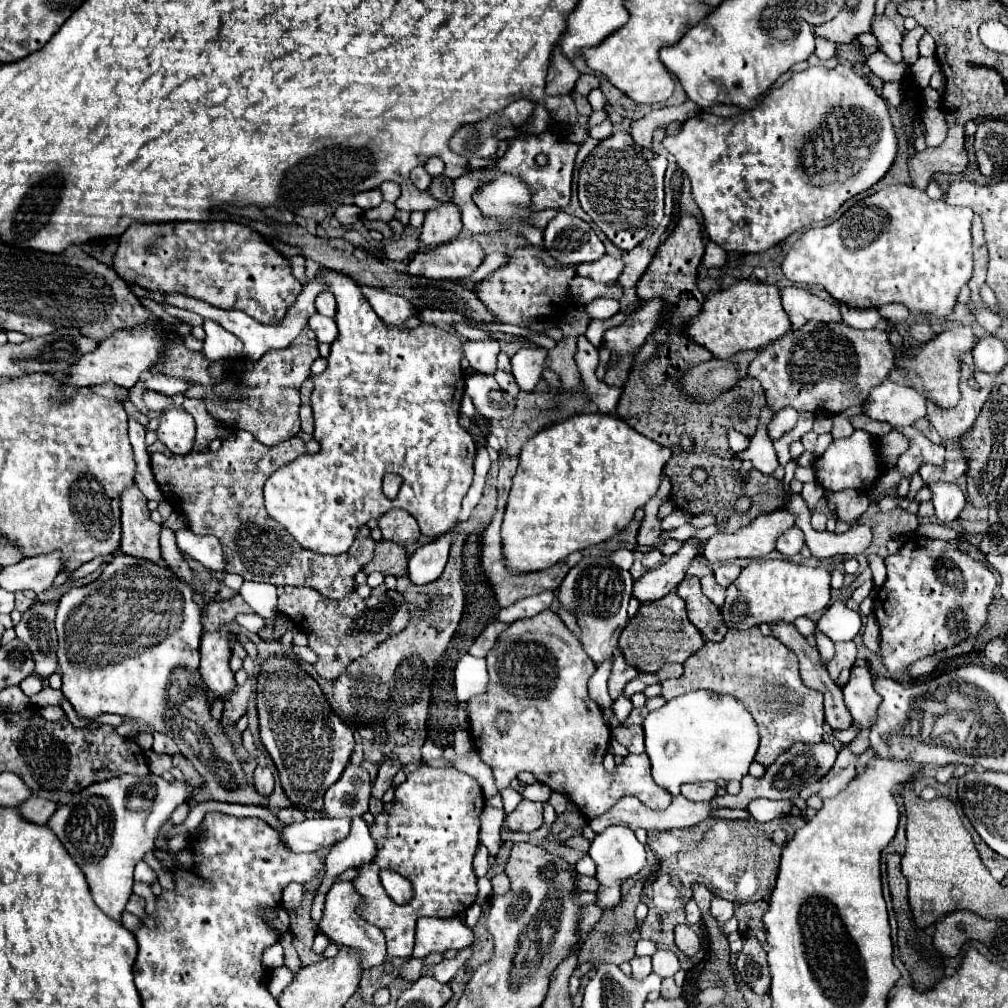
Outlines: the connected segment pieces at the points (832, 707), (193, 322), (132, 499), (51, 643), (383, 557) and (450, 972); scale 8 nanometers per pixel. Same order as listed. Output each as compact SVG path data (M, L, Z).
M828 681L828 685L820 683L818 687L824 693L824 713L826 713L826 723L832 729L846 729L852 725L852 715L842 699L842 689Z
M167 303L162 304L161 307L172 317L188 323L192 327L202 326L204 323L204 319L191 311L180 309Z
M130 485L120 495L122 509L122 539L120 549L126 555L142 557L158 563L160 557L160 525L150 519L150 511L146 507L146 497L136 485Z
M56 601L36 603L22 613L22 621L14 627L16 637L28 645L36 659L34 675L50 677L58 669L56 659Z
M380 539L374 549L374 559L368 565L364 565L364 571L366 573L380 571L384 575L398 577L398 575L406 573L406 565L408 565L406 549L394 541Z
M462 949L454 959L444 959L436 965L430 965L428 973L432 973L432 977L440 983L448 983L456 975L456 971L464 965L464 961L470 957L470 953L472 953L472 949Z

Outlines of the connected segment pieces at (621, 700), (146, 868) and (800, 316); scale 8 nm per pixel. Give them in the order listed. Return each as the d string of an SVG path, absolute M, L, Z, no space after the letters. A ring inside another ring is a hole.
M620 695L620 697L614 701L614 707L612 707L612 711L614 711L616 719L618 719L620 723L624 723L624 721L628 719L630 711L632 711L632 703L630 703L630 699L626 699L624 695Z
M140 861L140 863L136 865L136 869L134 869L134 879L136 879L136 881L142 881L142 883L152 885L154 877L156 877L156 873L150 869L150 865L148 865L146 861Z
M784 287L782 289L782 305L784 305L786 313L790 315L792 329L802 327L802 323L806 323L810 319L822 321L822 323L842 321L842 313L840 313L838 305L824 301L818 295L812 295L808 289Z

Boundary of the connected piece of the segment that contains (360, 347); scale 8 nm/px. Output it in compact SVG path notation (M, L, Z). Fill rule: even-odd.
M320 269L316 273L318 279L322 279L322 283L326 285L326 289L336 297L336 323L338 323L338 337L336 341L332 343L330 347L330 357L328 357L328 367L322 375L312 375L312 383L314 383L314 389L312 389L312 411L314 411L314 439L320 443L320 451L316 455L304 455L304 457L298 457L294 463L288 463L286 467L278 469L264 485L264 499L266 499L266 511L268 515L278 521L304 549L310 549L314 553L320 553L320 555L338 555L338 553L344 553L346 549L350 549L352 541L354 541L354 535L358 531L358 527L366 525L370 519L378 519L382 513L386 513L388 509L392 507L400 507L404 511L408 511L420 525L420 531L422 535L430 537L430 539L436 539L444 533L448 533L450 529L454 529L458 525L458 515L460 515L460 509L462 509L462 499L464 495L468 493L470 485L472 485L472 475L474 475L474 457L476 457L476 445L474 445L474 439L472 435L460 427L458 423L458 415L460 415L460 391L462 391L462 385L460 381L464 379L462 375L462 369L460 369L460 361L464 357L464 351L462 351L462 345L464 341L458 337L458 335L452 335L450 331L444 331L436 325L430 325L430 323L422 323L418 325L416 329L410 329L410 331L400 331L400 329L394 329L394 327L388 327L384 325L378 315L372 311L370 303L362 297L362 291L360 287L344 273L338 273L338 271L330 271L330 269ZM386 473L394 473L394 475L400 475L402 477L402 485L400 485L400 491L394 499L386 499L386 495L382 493L382 479Z

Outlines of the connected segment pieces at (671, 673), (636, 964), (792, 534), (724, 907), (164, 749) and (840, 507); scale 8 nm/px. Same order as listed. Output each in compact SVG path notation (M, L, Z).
M670 663L670 665L664 665L660 671L652 673L652 675L640 675L640 679L646 683L646 685L652 685L652 683L660 683L664 679L672 679L672 677L682 677L684 673L684 665L682 663Z
M634 957L634 959L630 961L630 965L632 965L632 975L634 975L636 979L642 979L642 977L646 977L646 975L652 973L650 957Z
M792 527L792 529L784 531L784 533L778 537L778 541L776 541L776 551L780 551L782 555L792 557L792 555L800 553L802 545L804 545L804 533L802 533L798 527Z
M714 895L714 897L712 897L712 907L710 907L710 911L712 911L712 915L718 919L718 923L724 923L724 921L728 921L728 919L734 915L734 903Z
M154 733L154 745L152 745L154 751L174 755L174 753L180 753L176 747L178 747L178 745L176 745L168 735L164 735L164 733Z
M826 491L824 499L836 507L836 517L842 521L858 519L870 505L864 491Z

